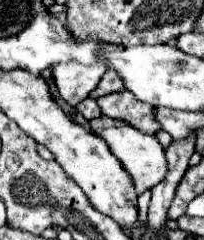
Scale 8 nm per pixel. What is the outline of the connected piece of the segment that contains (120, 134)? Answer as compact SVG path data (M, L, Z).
M119 126L119 128L103 128L95 132L97 136L101 136L109 150L117 156L117 160L121 162L121 166L127 170L127 174L133 180L133 186L137 190L137 194L143 194L145 190L153 188L155 184L159 184L163 180L163 176L167 174L167 160L165 160L165 152L161 148L161 144L157 142L157 138L147 136L143 132L137 132L131 126Z

